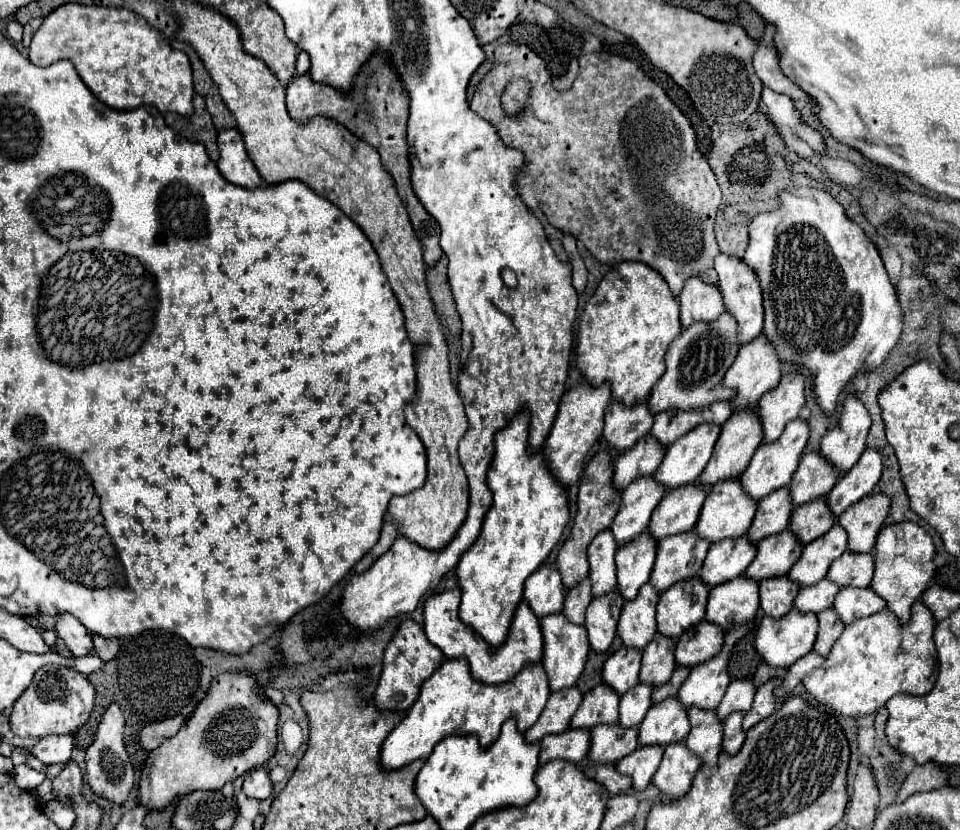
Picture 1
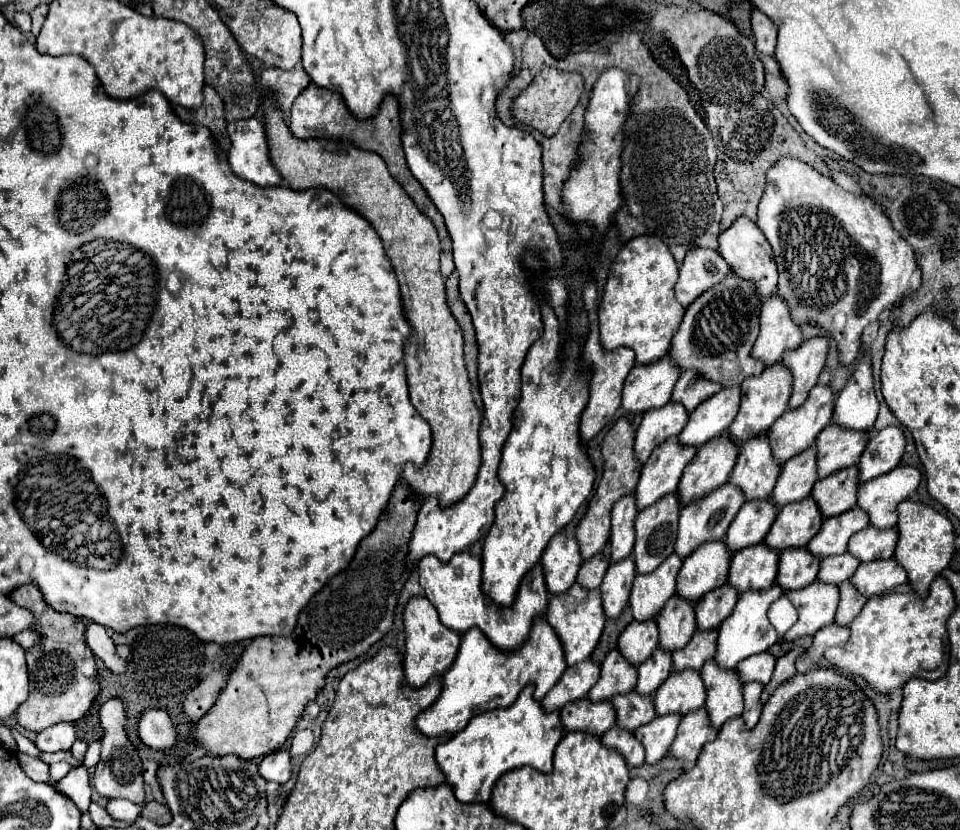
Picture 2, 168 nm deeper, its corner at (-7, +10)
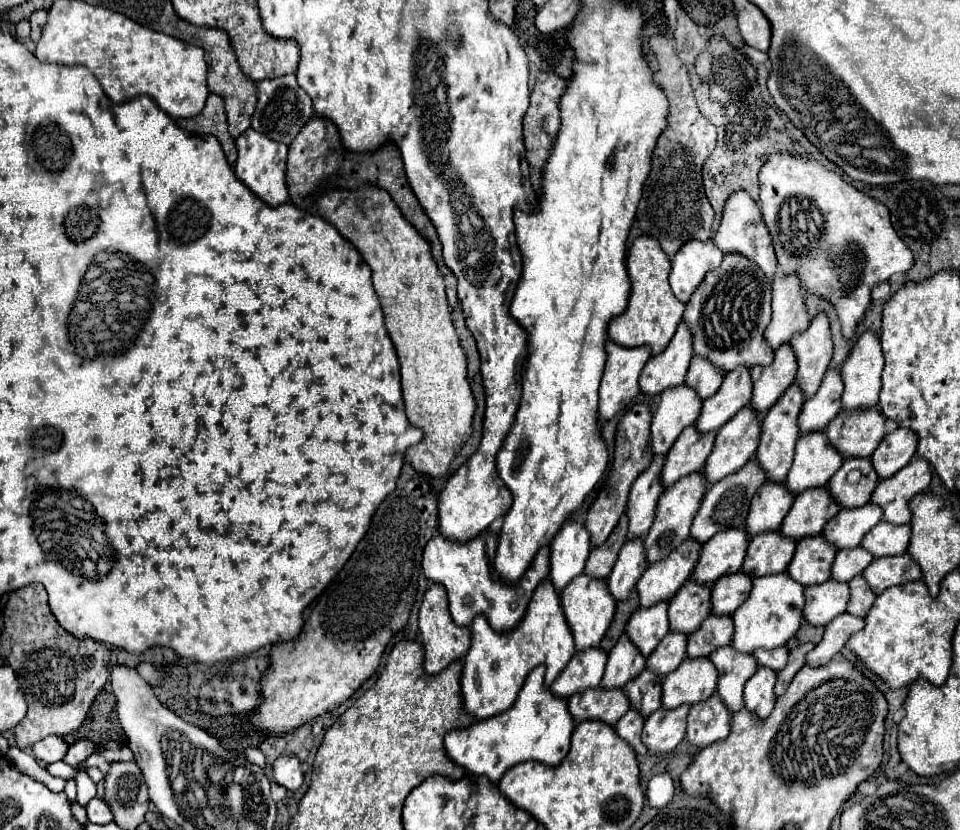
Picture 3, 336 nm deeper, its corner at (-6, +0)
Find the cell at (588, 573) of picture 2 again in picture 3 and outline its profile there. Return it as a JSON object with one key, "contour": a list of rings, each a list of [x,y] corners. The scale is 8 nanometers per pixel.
{"contour":[[[625,513],[625,515],[621,515],[619,523],[615,525],[615,529],[607,537],[607,541],[597,545],[597,547],[593,547],[593,551],[591,551],[589,559],[587,559],[587,565],[585,565],[587,575],[601,577],[601,579],[609,577],[609,573],[611,573],[615,561],[617,561],[619,549],[627,541],[627,525],[629,525],[629,517]]]}

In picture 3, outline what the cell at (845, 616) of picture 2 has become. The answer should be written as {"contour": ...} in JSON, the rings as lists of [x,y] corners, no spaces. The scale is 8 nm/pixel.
{"contour":[[[863,575],[853,577],[853,581],[849,581],[849,589],[851,589],[851,599],[849,599],[847,611],[853,613],[853,615],[859,615],[859,617],[865,617],[877,595],[867,585]]]}

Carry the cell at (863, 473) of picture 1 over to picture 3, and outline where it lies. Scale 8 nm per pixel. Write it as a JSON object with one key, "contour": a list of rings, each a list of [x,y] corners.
{"contour":[[[897,427],[895,431],[883,437],[879,447],[871,455],[873,467],[877,469],[879,477],[883,479],[893,477],[913,459],[915,449],[917,449],[917,433],[913,429]]]}

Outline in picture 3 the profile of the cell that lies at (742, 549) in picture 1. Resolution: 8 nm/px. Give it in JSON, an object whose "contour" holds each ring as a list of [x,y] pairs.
{"contour":[[[765,481],[751,501],[749,517],[745,523],[745,529],[749,531],[749,535],[779,529],[793,501],[795,501],[795,495],[785,487],[785,483]]]}

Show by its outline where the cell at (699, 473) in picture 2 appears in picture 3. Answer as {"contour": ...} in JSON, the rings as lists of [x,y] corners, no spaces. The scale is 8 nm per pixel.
{"contour":[[[745,405],[733,419],[727,421],[727,425],[719,429],[715,447],[703,467],[709,483],[735,473],[755,455],[761,439],[761,421],[763,417],[759,417],[751,405]]]}

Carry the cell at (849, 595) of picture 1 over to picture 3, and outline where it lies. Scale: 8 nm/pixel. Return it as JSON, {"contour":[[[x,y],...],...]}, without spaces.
{"contour":[[[909,553],[901,555],[889,555],[889,557],[877,557],[871,561],[871,565],[865,569],[863,577],[869,581],[871,589],[875,593],[883,593],[883,589],[893,585],[905,585],[909,581],[921,579],[921,567],[917,561],[911,559]]]}

